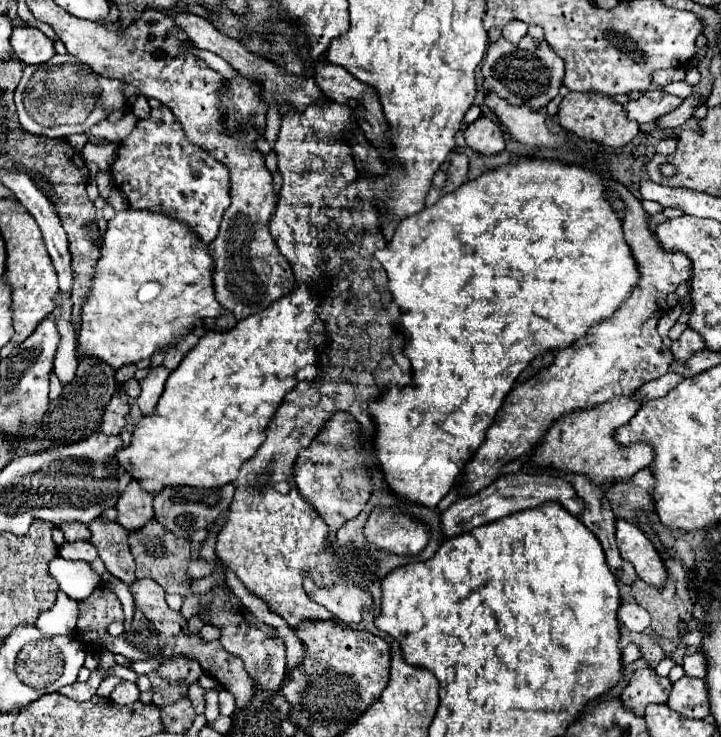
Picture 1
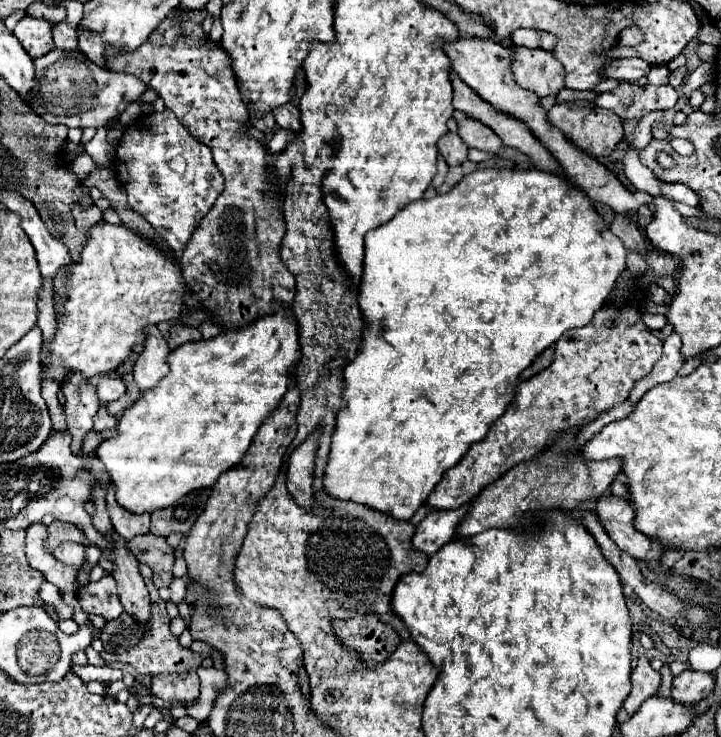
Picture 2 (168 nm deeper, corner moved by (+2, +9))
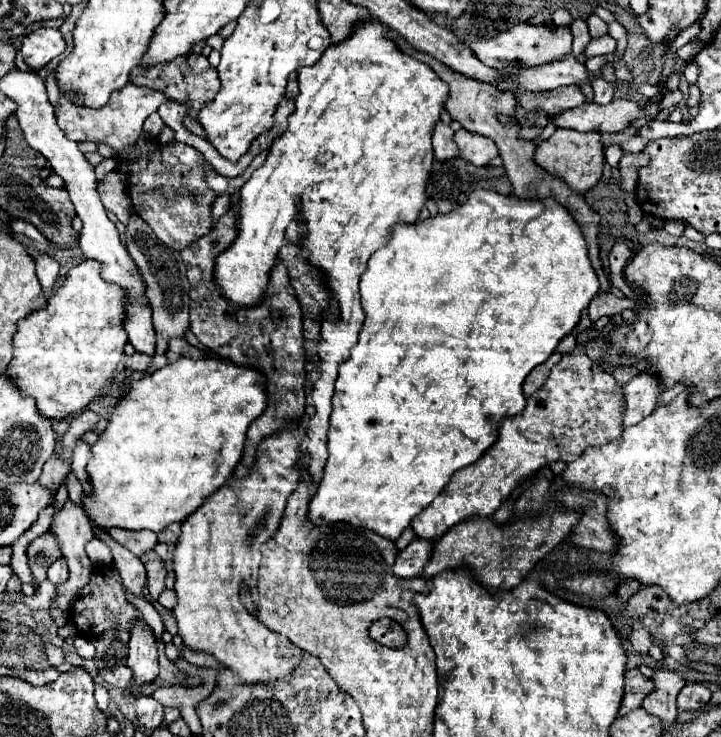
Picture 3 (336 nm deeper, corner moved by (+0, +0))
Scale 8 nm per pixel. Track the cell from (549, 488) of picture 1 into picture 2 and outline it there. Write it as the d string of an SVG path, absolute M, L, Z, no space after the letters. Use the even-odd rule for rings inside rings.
M459 507L455 511L431 511L417 525L411 547L427 553L429 557L431 553L437 553L445 543L453 539L453 529L457 521L461 521L461 513L465 513L465 507Z

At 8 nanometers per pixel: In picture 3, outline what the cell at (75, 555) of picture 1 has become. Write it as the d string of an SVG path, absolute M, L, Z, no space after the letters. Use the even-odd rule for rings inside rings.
M59 558L55 564L49 566L47 578L49 578L53 584L61 584L61 582L65 582L67 576L69 576L69 570L67 570L67 564L63 562L63 558Z

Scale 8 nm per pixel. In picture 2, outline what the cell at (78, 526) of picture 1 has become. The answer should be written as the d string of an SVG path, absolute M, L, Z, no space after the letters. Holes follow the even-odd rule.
M53 521L47 525L47 541L45 541L45 551L51 553L57 545L65 541L75 541L75 543L87 543L85 535L73 525L73 523L63 523L63 521Z

